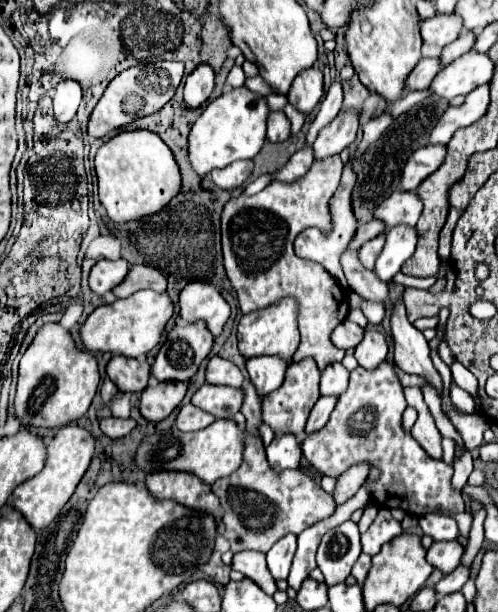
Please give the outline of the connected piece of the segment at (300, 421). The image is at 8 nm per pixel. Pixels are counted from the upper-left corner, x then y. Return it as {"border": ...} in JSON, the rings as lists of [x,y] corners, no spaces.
{"border":[[[305,358],[287,368],[285,382],[281,388],[273,390],[263,398],[263,422],[273,428],[277,436],[281,434],[301,434],[305,430],[307,416],[315,402],[319,400],[319,368],[313,358]]]}

